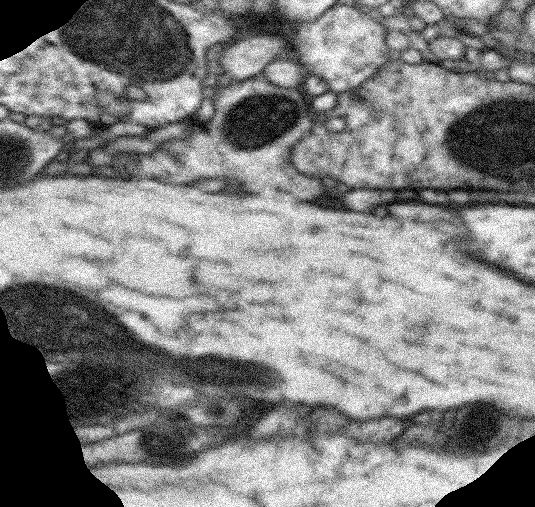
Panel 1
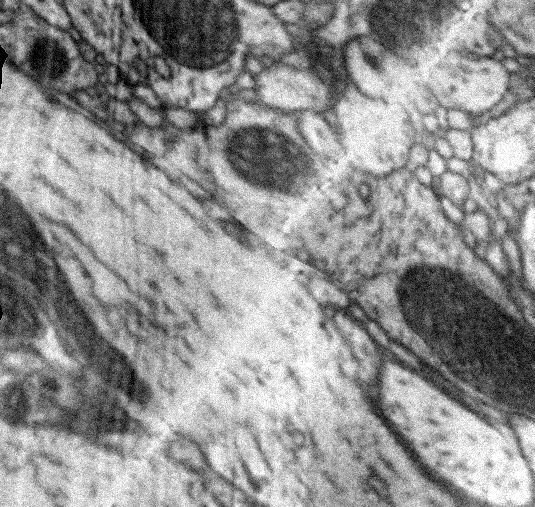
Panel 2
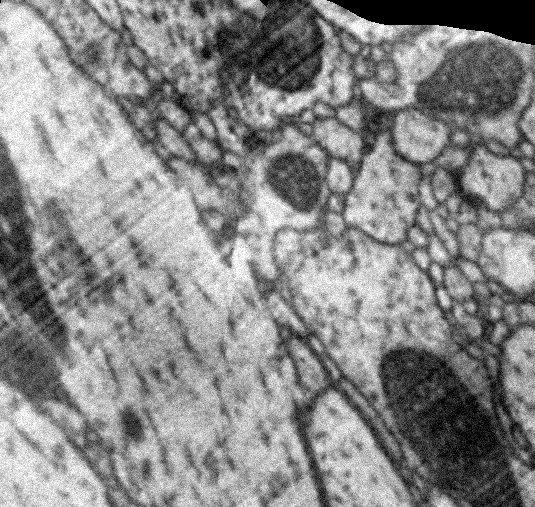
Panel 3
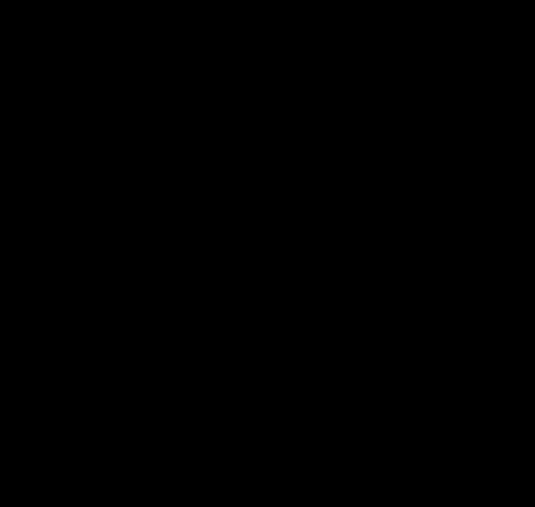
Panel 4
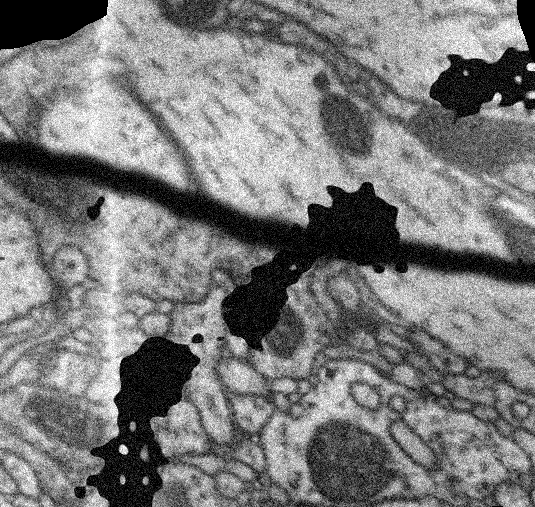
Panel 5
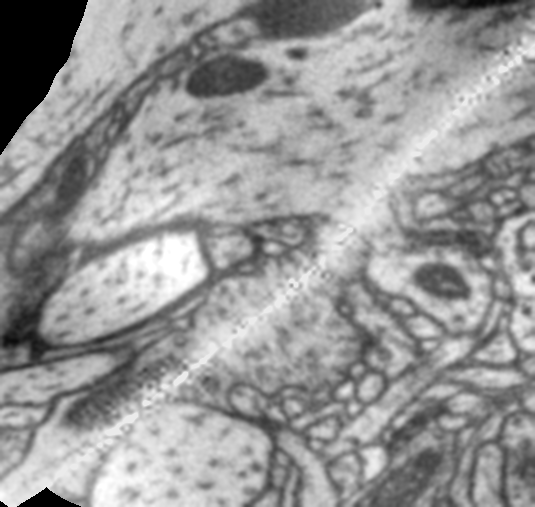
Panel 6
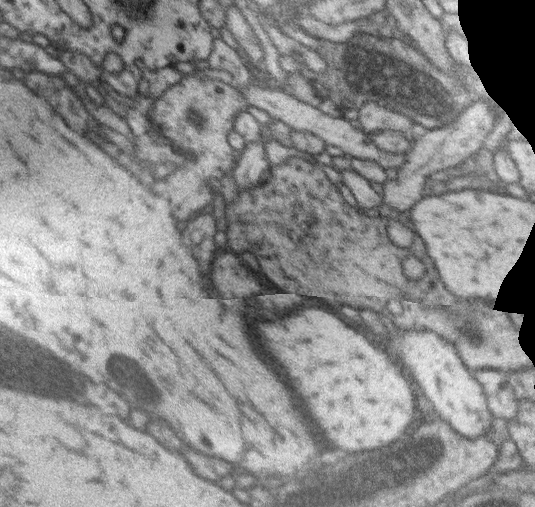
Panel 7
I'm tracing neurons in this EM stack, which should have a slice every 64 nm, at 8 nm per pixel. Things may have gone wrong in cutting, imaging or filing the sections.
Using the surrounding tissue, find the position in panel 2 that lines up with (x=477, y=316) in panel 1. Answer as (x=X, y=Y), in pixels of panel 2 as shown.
(x=353, y=461)

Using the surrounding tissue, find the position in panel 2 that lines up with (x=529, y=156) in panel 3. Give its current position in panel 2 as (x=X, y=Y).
(x=506, y=54)

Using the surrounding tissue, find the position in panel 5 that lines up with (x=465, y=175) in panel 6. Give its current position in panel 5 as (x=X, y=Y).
(x=386, y=314)

